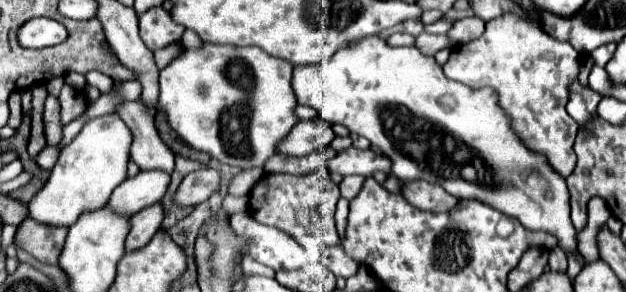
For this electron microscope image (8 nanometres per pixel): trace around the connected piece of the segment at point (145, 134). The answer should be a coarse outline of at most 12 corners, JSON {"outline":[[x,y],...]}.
{"outline":[[140,101],[118,107],[132,129],[132,161],[142,171],[174,171],[154,117]]}

